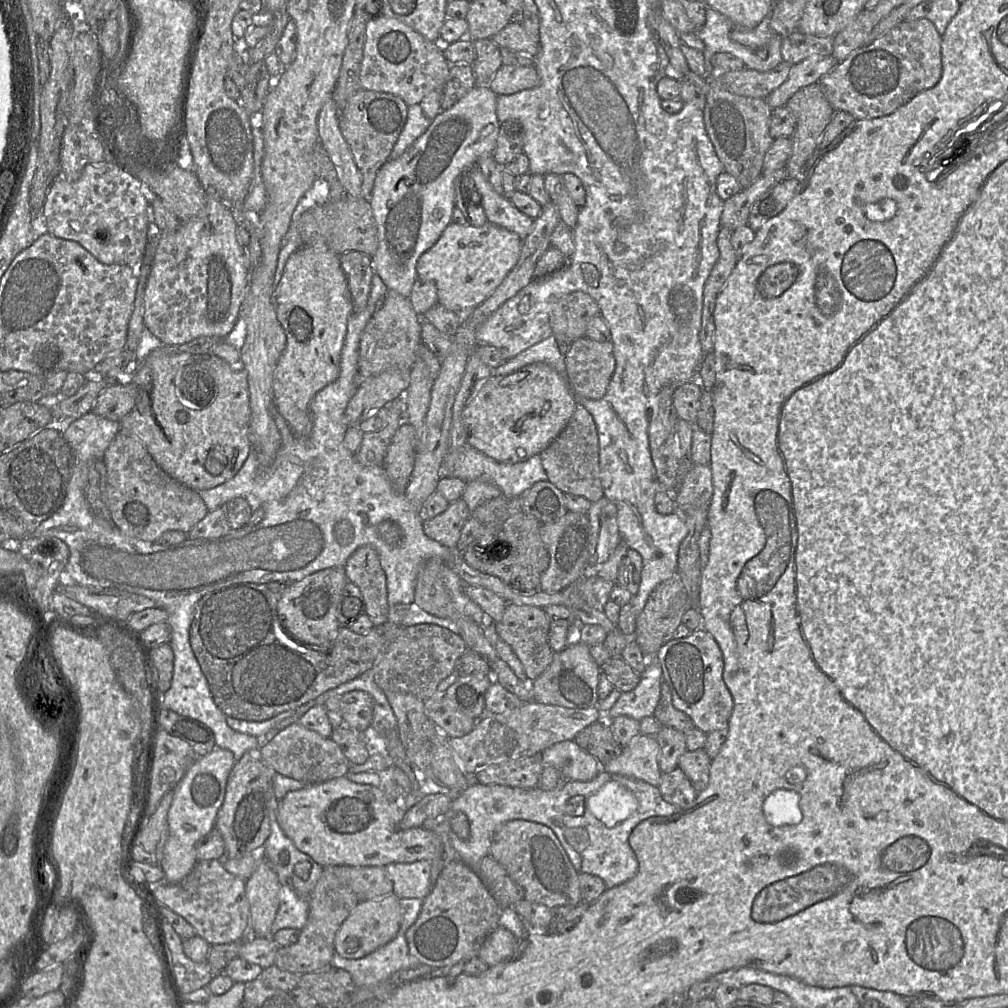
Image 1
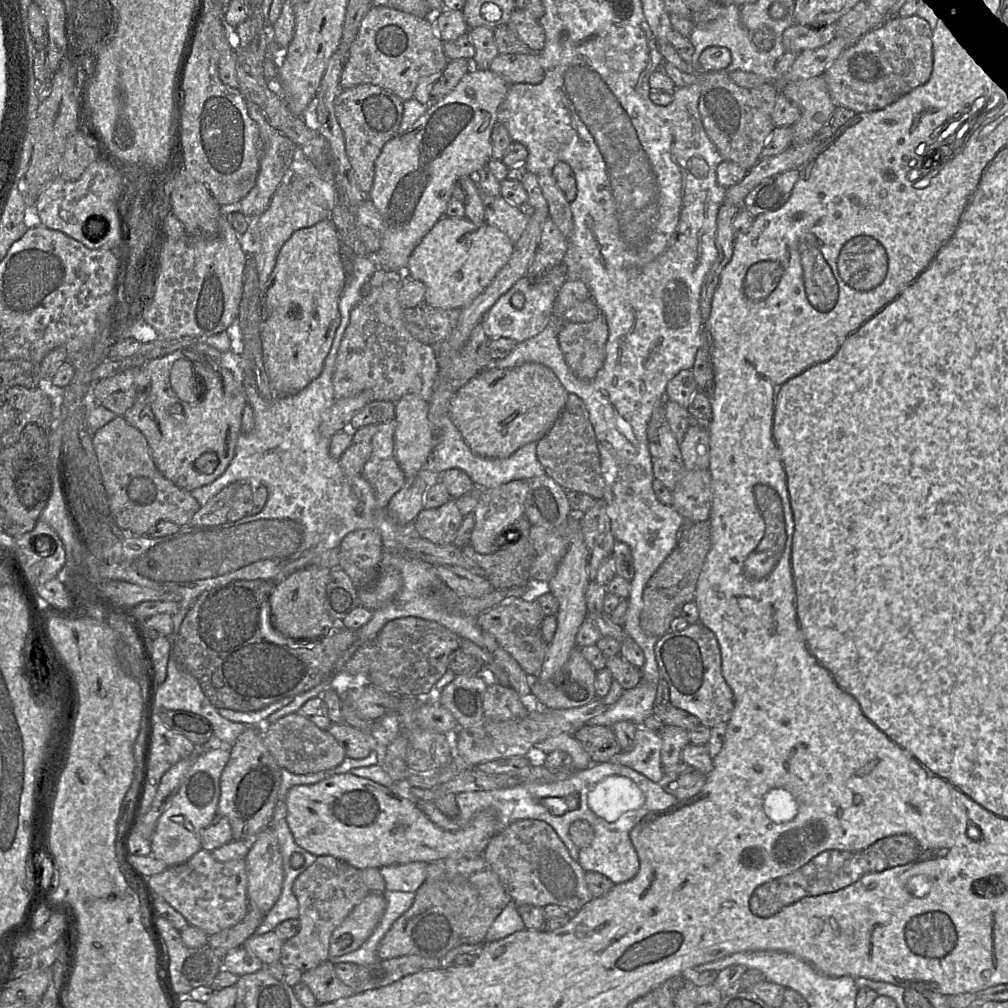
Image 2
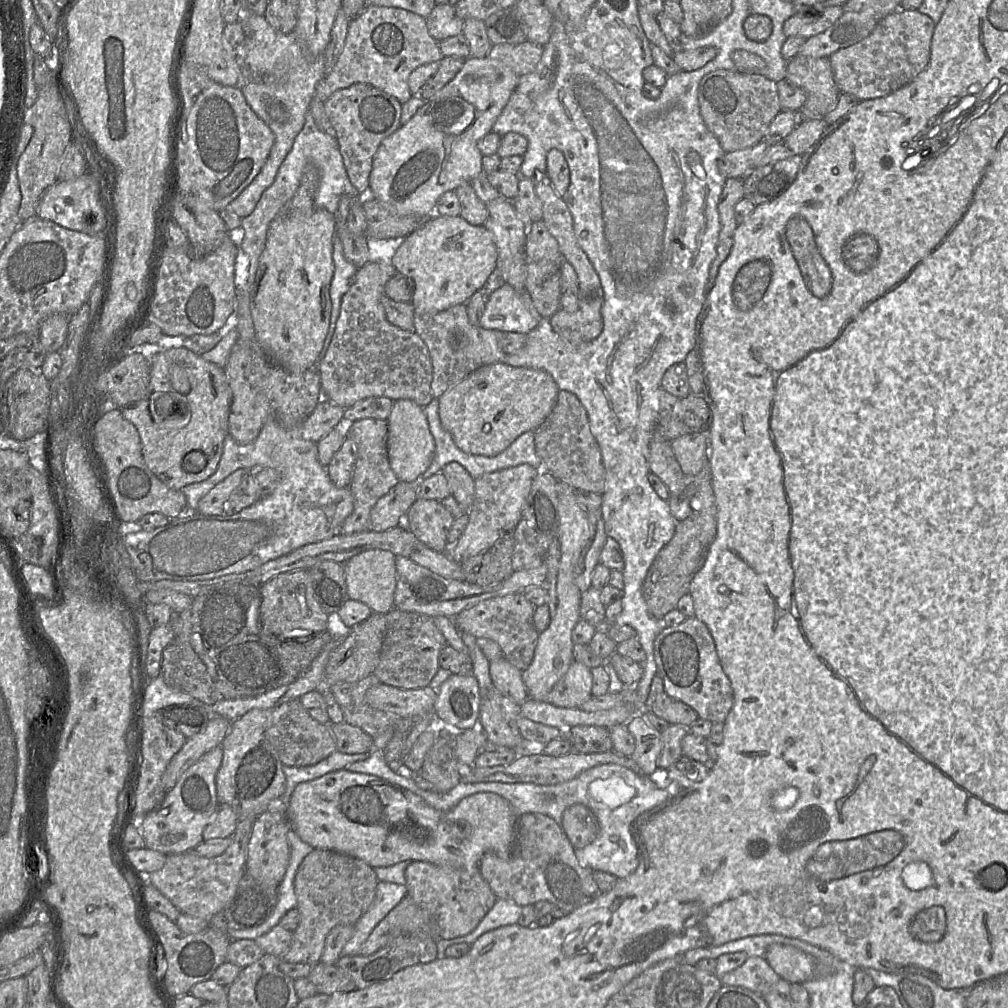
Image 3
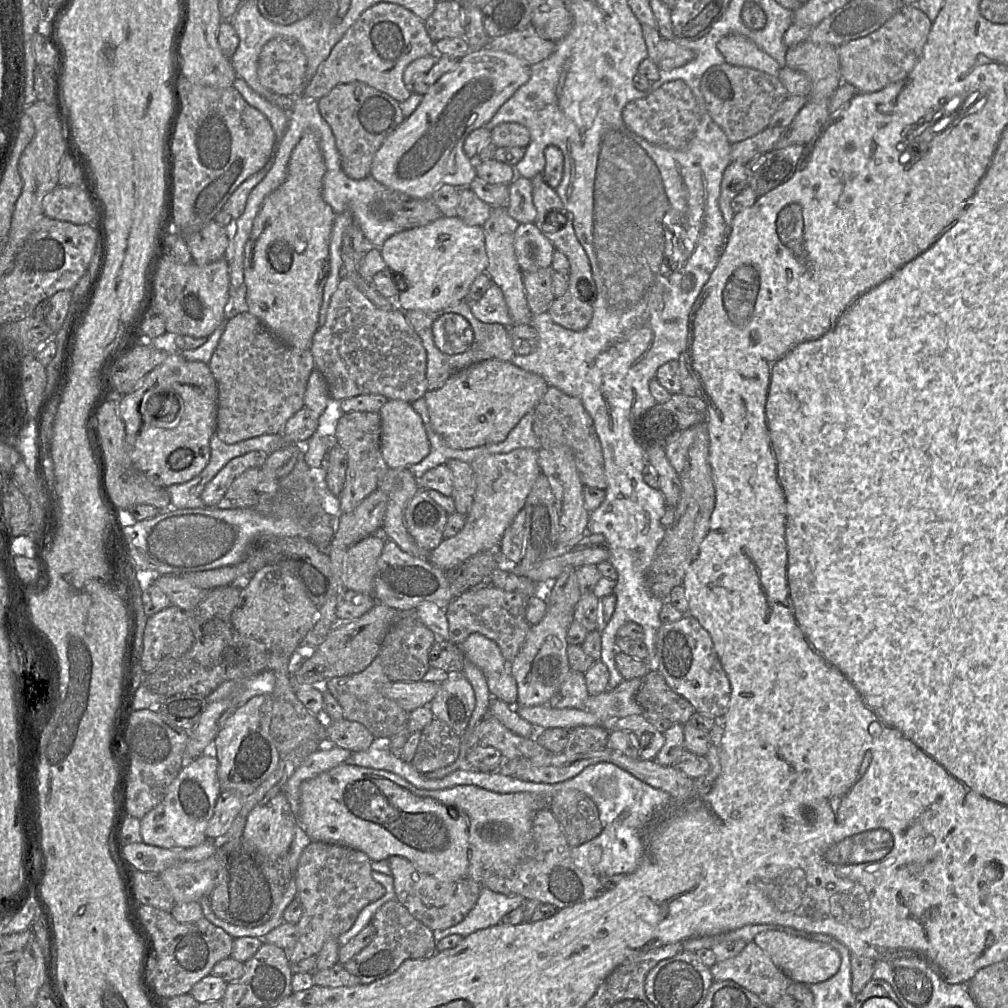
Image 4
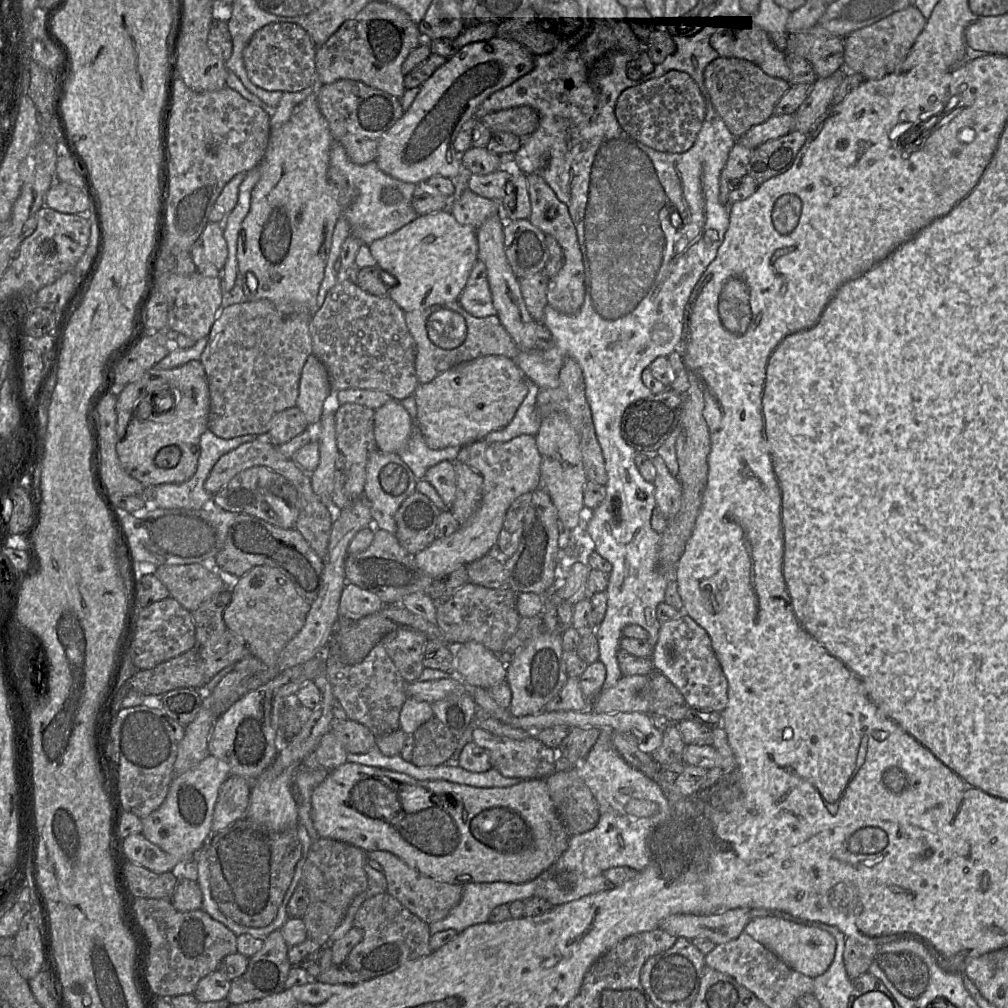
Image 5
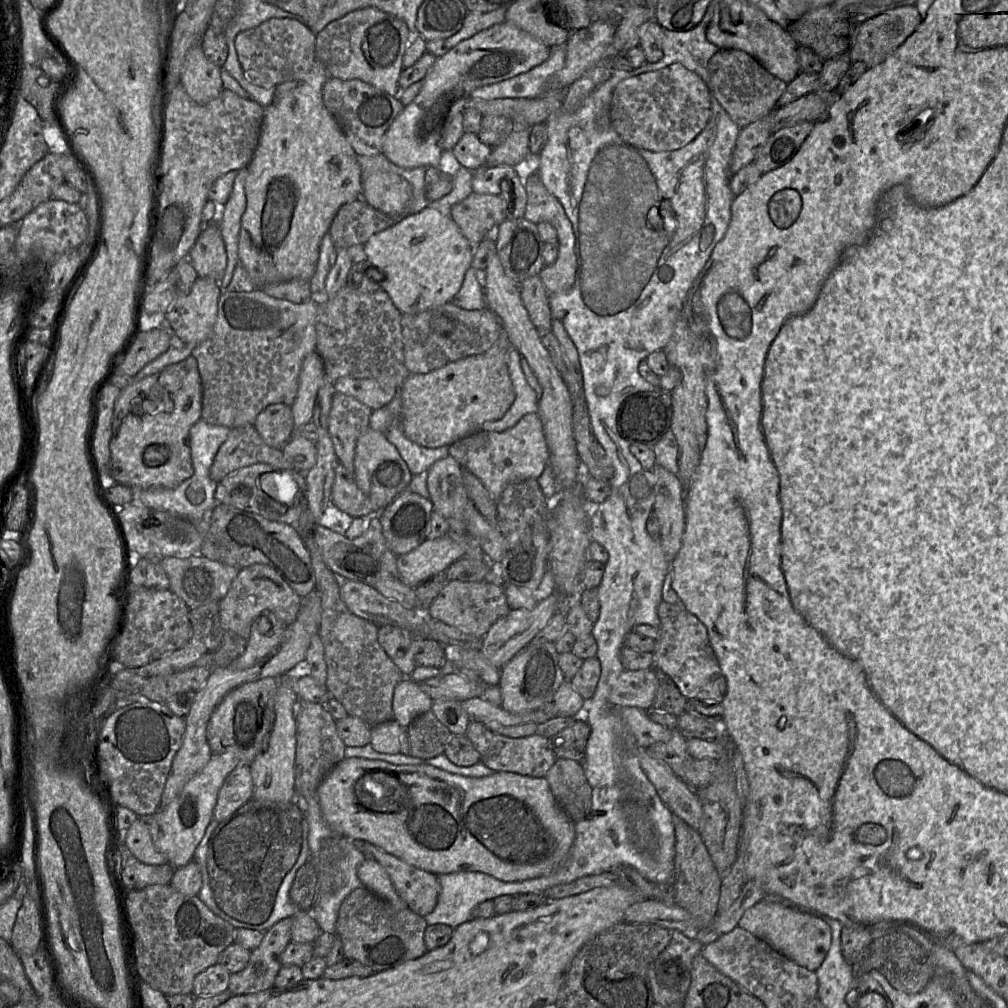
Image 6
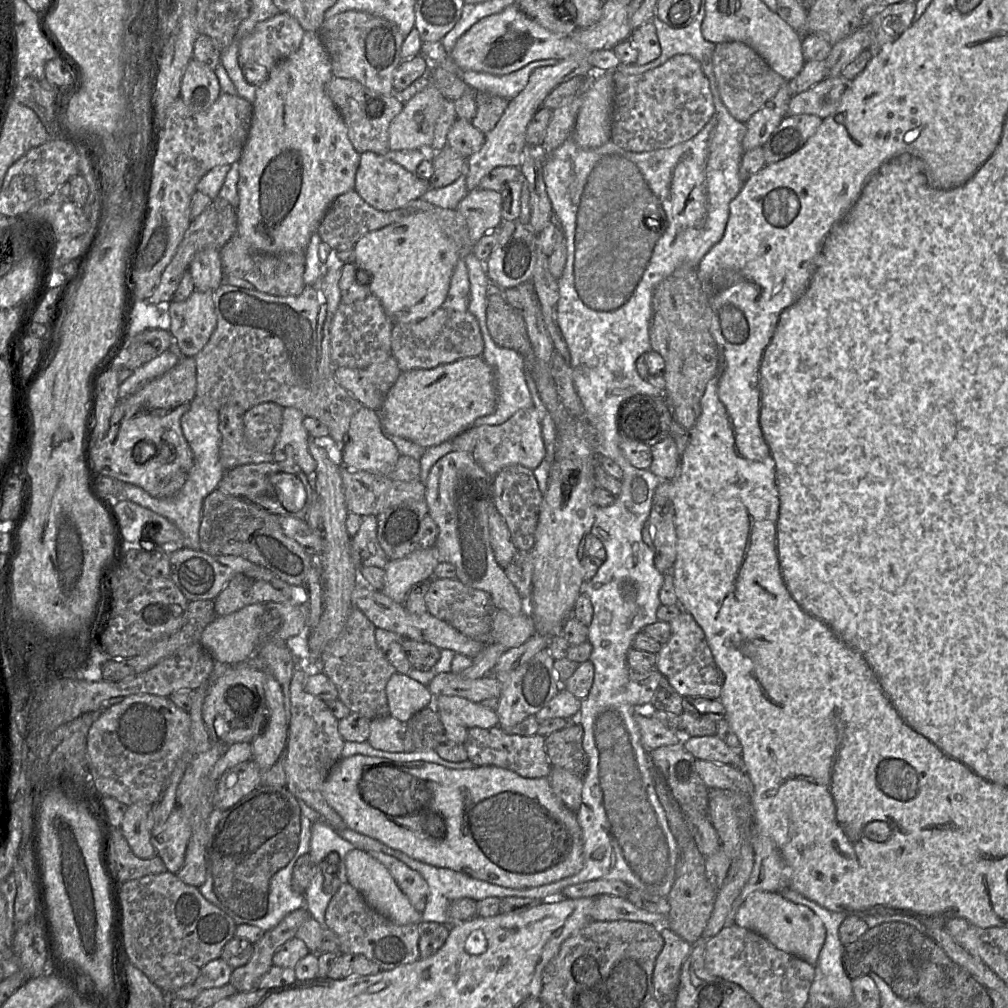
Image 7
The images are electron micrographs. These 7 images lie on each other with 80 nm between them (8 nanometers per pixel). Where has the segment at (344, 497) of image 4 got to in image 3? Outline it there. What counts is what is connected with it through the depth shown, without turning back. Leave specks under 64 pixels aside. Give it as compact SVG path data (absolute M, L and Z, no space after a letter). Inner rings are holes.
M373 418L357 420L351 424L346 424L344 432L346 438L352 439L357 445L357 456L353 475L348 486L353 495L354 508L341 527L341 533L350 535L370 531L370 514L373 506L379 498L387 494L399 483L399 479L393 472L389 463L387 420Z

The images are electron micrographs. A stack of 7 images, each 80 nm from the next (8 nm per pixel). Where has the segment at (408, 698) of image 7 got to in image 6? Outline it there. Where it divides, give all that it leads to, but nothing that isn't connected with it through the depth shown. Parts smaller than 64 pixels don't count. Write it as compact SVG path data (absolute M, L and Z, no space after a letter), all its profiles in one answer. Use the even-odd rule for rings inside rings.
M404 677L395 687L392 699L393 719L398 722L400 726L406 729L411 722L419 715L430 711L432 708L433 700L424 693L419 684Z

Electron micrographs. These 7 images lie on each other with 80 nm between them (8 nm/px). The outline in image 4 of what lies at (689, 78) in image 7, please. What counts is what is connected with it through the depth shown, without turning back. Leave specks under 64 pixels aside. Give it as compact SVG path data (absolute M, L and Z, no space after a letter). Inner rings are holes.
M682 80L669 81L644 98L629 102L623 108L626 126L651 144L682 150L692 138L698 123L698 109L691 89Z

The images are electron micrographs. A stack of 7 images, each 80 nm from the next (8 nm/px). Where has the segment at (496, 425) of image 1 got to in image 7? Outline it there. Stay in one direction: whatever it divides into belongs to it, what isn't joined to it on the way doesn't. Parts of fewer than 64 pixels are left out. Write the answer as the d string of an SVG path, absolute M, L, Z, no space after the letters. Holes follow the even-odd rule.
M470 356L430 369L402 371L380 408L381 426L386 433L413 441L425 448L450 441L475 425L478 418L492 414L497 404L494 371L479 356Z

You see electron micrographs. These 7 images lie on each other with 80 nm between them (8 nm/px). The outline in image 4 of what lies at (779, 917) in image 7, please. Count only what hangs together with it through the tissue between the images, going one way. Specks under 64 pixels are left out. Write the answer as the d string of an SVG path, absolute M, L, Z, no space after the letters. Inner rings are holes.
M779 930L760 932L755 936L754 942L795 983L810 985L826 981L834 976L840 967L838 951L824 942L793 936Z

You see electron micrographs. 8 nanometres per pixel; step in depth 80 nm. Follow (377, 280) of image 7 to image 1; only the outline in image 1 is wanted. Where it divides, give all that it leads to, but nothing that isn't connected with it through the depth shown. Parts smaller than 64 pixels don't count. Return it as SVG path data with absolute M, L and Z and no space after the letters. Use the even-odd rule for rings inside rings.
M451 222L438 241L418 259L417 278L433 282L437 287L438 305L461 316L489 298L502 283L519 259L522 241L517 234L488 222L482 226Z

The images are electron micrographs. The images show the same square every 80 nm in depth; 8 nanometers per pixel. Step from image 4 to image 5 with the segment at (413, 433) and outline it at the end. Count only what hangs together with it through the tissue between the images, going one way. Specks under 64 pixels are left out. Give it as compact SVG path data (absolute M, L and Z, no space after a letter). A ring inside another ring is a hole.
M392 398L374 410L374 435L377 449L398 454L406 447L413 426L414 421L401 401Z

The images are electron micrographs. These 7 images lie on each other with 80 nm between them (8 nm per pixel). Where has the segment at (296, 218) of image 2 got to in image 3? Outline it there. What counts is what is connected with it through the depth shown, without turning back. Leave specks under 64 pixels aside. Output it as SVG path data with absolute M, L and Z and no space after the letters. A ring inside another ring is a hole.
M308 114L302 129L294 139L291 150L282 162L274 182L263 192L253 212L242 219L241 227L244 229L244 238L241 248L244 254L250 258L248 277L250 299L253 283L256 280L256 272L259 269L259 259L265 248L269 226L273 220L287 211L300 185L304 168L307 165L314 165L320 173L320 183L314 196L316 207L325 209L333 214L338 209L339 202L343 196L357 196L360 197L361 202L375 199L370 187L364 194L361 194L352 185L344 167L336 138L321 131L313 117Z

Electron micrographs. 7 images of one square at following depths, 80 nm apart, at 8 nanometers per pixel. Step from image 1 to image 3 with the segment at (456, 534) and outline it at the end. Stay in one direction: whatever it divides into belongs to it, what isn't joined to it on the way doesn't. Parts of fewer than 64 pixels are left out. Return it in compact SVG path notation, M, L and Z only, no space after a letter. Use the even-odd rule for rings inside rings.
M419 497L409 508L404 517L405 527L408 528L415 537L427 548L444 552L447 547L447 534L455 518L440 501L424 499Z

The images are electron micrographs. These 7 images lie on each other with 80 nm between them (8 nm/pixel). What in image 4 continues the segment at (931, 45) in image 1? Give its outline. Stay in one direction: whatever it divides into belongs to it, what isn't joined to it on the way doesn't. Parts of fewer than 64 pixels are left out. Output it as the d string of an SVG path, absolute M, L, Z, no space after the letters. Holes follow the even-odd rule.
M902 5L896 14L878 30L837 47L842 81L855 86L859 93L873 93L905 79L919 61L931 27L932 22L923 11L915 5Z

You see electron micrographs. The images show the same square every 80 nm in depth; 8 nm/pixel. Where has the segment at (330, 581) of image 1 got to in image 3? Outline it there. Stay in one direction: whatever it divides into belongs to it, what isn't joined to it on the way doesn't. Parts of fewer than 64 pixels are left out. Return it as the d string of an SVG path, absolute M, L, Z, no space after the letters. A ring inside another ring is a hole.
M307 570L280 573L260 585L259 619L262 631L282 643L297 643L327 631L328 615L315 599Z

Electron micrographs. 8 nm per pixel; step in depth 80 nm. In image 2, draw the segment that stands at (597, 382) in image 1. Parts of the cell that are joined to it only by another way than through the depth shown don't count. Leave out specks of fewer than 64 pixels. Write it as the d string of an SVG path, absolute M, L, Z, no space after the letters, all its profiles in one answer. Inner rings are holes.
M602 313L590 322L564 321L558 339L566 363L580 380L590 381L602 368L608 339L608 326Z

